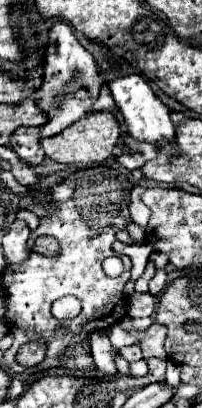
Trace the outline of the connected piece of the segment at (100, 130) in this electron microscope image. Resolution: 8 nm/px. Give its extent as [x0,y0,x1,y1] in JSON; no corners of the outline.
[39,112,121,168]

